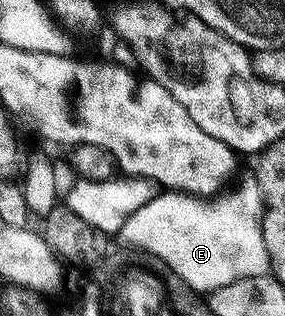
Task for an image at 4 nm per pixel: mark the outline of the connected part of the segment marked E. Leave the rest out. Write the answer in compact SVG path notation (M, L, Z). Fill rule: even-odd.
M248 177L237 191L230 191L218 203L183 193L157 193L126 217L119 234L130 234L132 227L156 227L153 243L150 243L154 257L162 257L162 261L197 293L220 291L239 279L269 274L260 224L265 208L260 187L255 178Z

